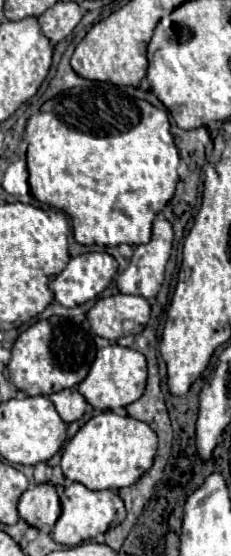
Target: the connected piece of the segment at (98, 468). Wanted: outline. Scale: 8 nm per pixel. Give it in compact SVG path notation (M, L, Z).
M102 411L80 427L62 451L62 473L88 489L120 489L132 485L152 467L156 453L156 433L142 421Z

